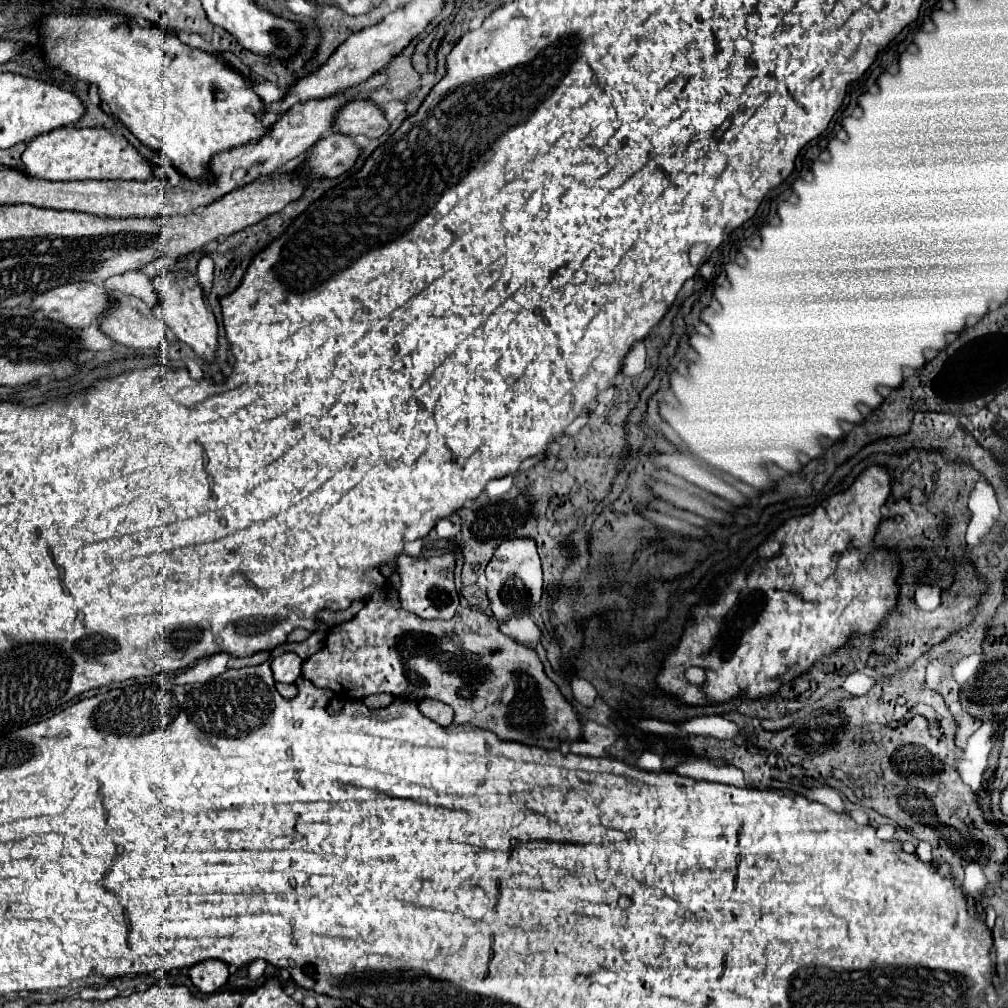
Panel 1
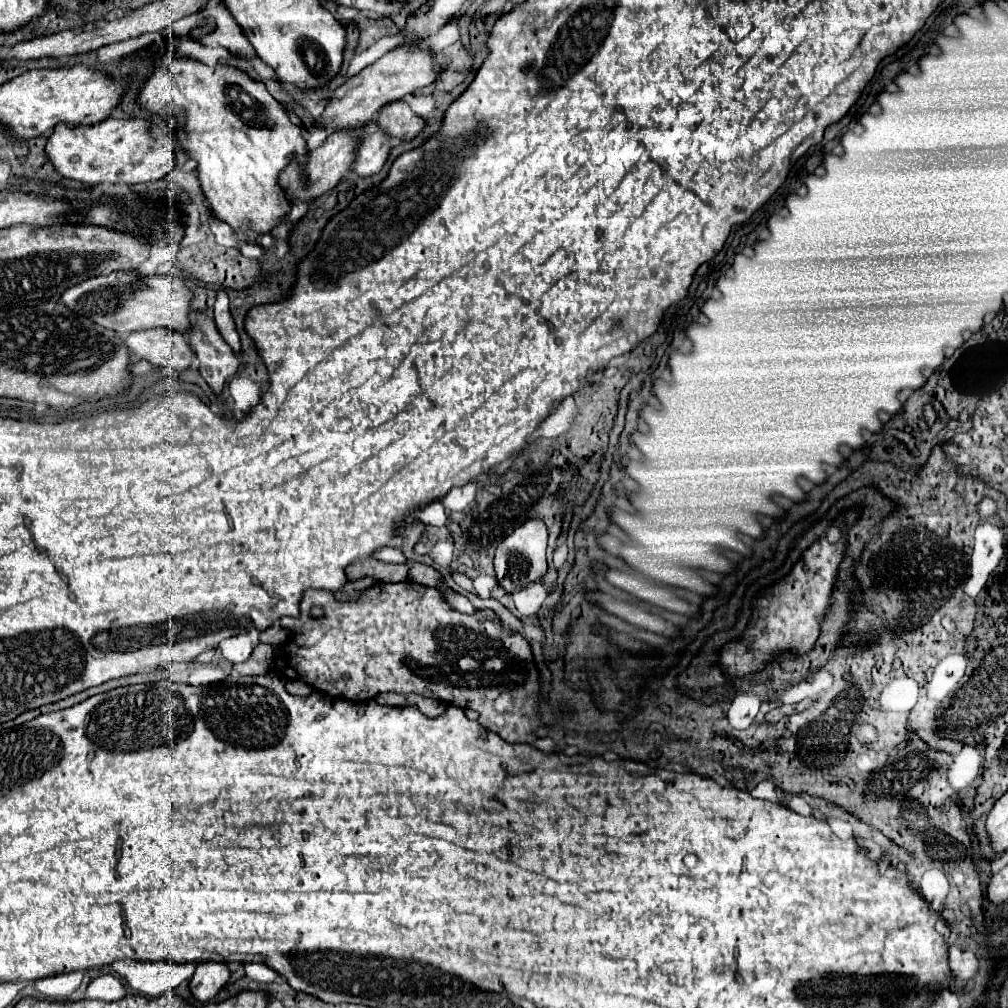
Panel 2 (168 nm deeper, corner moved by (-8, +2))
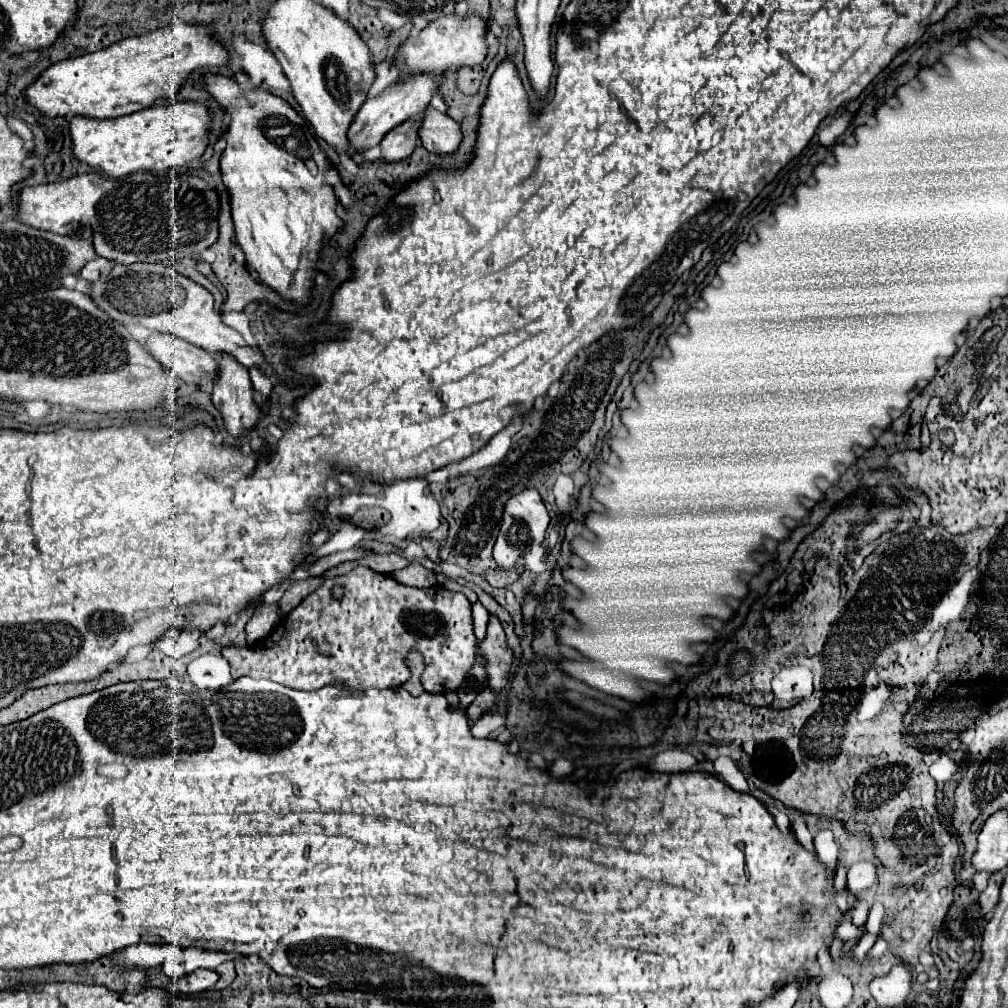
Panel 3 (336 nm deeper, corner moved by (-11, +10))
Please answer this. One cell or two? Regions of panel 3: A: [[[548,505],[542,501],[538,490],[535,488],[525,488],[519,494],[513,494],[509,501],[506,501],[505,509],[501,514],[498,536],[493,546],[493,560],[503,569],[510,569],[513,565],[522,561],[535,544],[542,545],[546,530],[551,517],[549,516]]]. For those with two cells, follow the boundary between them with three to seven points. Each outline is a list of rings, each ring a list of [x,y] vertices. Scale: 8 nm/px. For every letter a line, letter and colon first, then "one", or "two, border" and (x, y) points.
A: one

